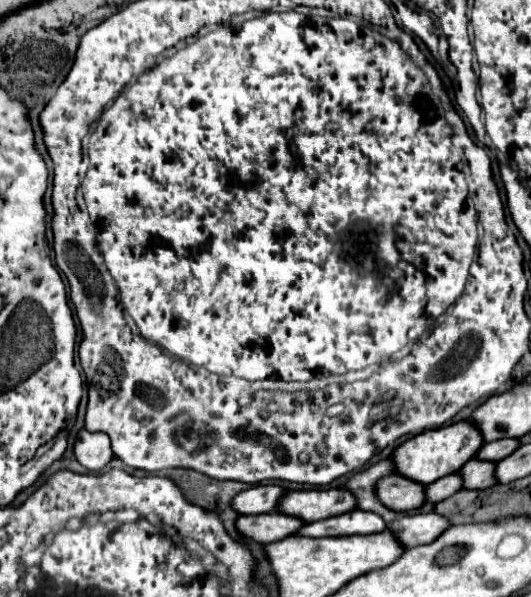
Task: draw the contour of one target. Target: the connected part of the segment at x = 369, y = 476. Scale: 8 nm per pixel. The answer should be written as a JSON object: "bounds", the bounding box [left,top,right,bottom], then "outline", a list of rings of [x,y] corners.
{"bounds":[343,460,397,522],"outline":[[[381,460],[381,462],[371,464],[363,472],[353,474],[343,484],[343,488],[349,490],[357,498],[357,508],[359,510],[377,512],[379,516],[383,516],[383,520],[391,522],[391,520],[397,518],[397,512],[391,512],[389,508],[383,508],[383,504],[379,504],[379,500],[375,500],[375,480],[379,480],[379,476],[389,476],[393,472],[395,472],[393,462],[391,460]]]}

